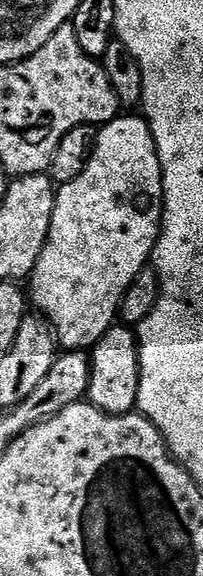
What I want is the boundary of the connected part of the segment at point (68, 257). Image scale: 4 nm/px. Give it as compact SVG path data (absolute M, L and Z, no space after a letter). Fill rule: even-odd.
M120 114L116 119L111 120L109 124L103 125L96 133L96 148L92 152L90 162L74 182L59 185L56 193L56 205L54 206L54 218L50 222L50 234L46 238L46 246L36 263L36 269L32 271L30 285L30 300L36 303L35 311L47 323L51 324L53 332L56 334L56 343L65 353L67 352L84 352L96 347L96 344L106 334L106 330L111 328L117 319L120 303L130 290L130 282L138 278L138 274L152 259L152 251L160 237L160 219L164 216L164 187L162 186L162 166L158 162L158 150L152 137L152 131L148 121L140 114Z

